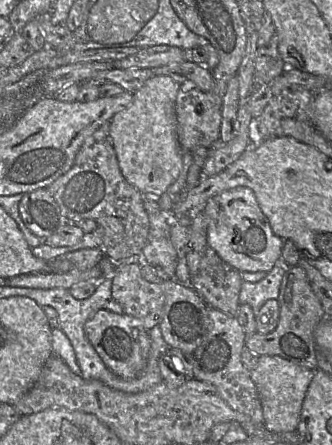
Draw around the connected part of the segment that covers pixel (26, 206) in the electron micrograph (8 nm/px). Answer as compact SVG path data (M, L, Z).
M46 188L23 194L19 213L26 228L41 240L57 233L69 223Z

